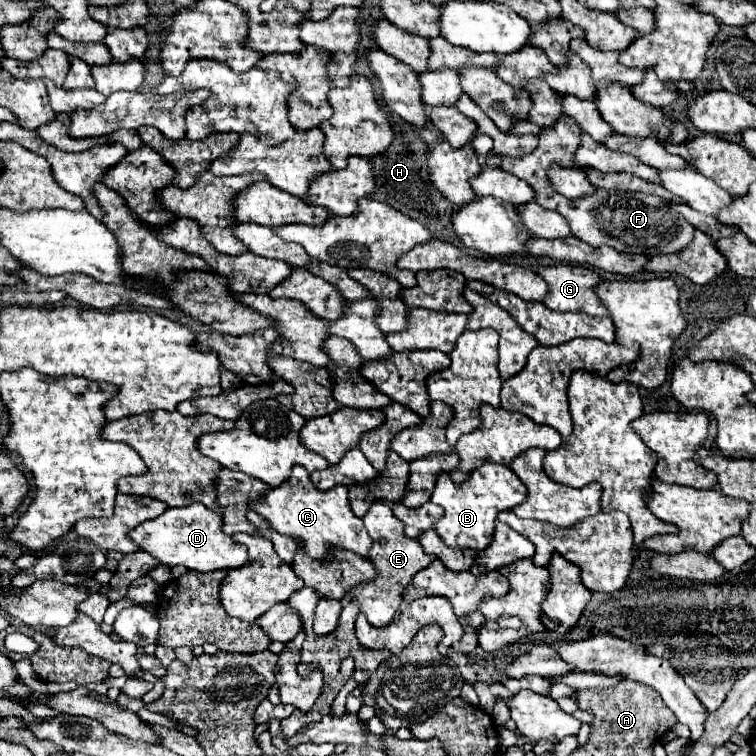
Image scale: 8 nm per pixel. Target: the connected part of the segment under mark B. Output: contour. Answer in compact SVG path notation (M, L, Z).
M484 463L470 475L468 483L462 485L456 485L450 479L450 475L440 475L430 501L442 505L446 515L442 517L440 523L436 523L434 529L444 539L444 543L448 543L448 547L484 551L492 543L498 513L510 511L512 507L520 505L526 497L528 497L526 485L516 477L512 469L500 463Z

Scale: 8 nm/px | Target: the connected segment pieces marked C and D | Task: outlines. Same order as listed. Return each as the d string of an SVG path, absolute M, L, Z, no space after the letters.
M294 467L288 483L282 483L280 487L270 489L270 493L264 499L252 501L250 507L252 511L268 519L274 531L290 535L296 541L300 541L304 551L312 559L324 561L334 549L346 549L368 559L368 549L372 547L372 539L368 531L364 529L362 519L356 517L350 509L348 487L340 485L328 491L320 491L314 487L314 483L310 481L310 473L304 467Z
M202 503L166 509L160 517L136 527L130 539L134 539L140 549L148 551L150 555L156 555L156 559L160 559L160 563L168 567L184 565L190 571L200 571L200 573L208 573L216 569L226 569L226 571L238 569L250 561L246 557L244 545L236 543L230 535L222 531L222 515L208 509Z

